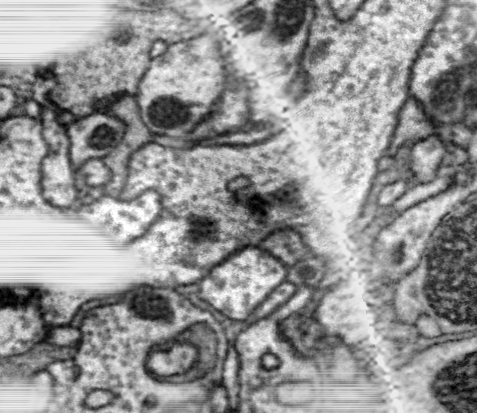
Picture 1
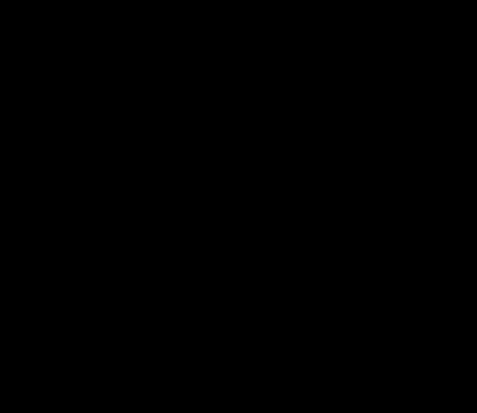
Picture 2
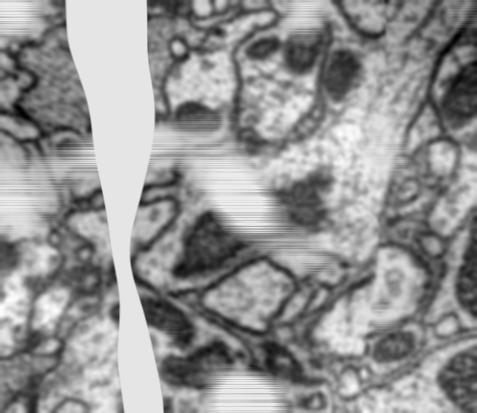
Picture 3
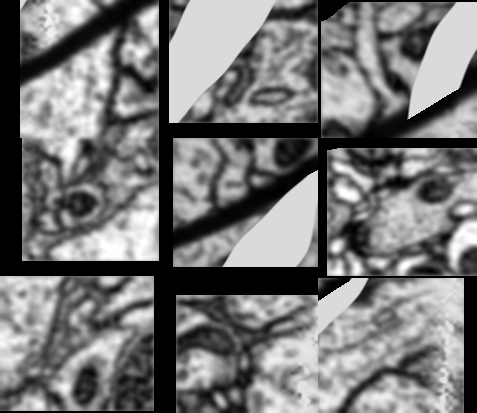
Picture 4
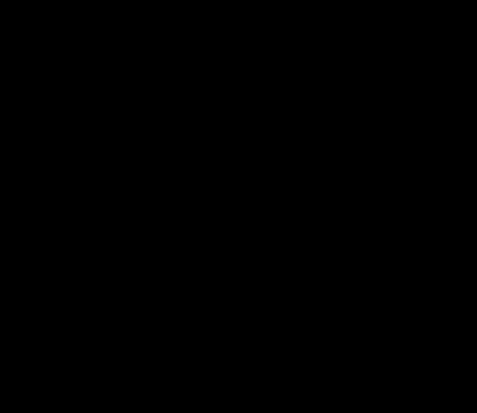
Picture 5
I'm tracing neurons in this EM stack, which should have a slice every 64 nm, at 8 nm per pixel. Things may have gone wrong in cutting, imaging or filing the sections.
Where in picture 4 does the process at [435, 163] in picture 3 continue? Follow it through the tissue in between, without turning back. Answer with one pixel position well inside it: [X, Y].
[138, 135]

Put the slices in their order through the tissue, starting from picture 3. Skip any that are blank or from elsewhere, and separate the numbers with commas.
3, 1, 4

